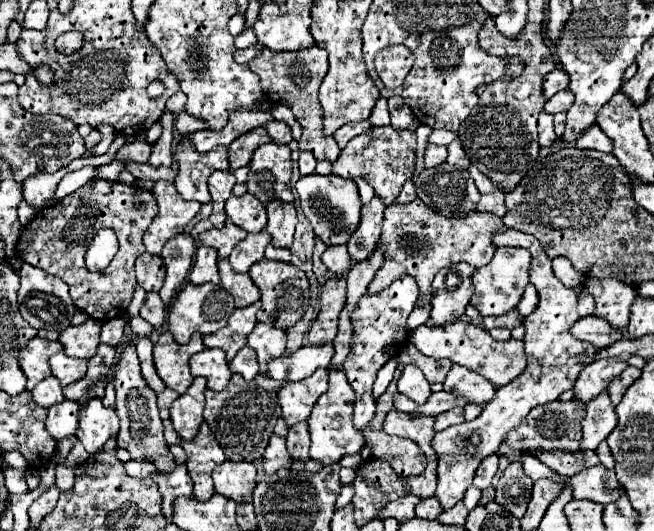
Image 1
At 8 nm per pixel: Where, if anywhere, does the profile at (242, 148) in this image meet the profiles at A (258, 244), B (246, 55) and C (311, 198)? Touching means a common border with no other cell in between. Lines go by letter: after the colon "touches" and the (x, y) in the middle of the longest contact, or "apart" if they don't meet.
A: apart
B: apart
C: apart

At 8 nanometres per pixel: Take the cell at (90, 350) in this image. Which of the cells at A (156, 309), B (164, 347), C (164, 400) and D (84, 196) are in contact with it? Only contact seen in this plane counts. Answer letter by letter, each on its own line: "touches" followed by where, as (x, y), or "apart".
A: apart
B: apart
C: apart
D: touches (95, 319)

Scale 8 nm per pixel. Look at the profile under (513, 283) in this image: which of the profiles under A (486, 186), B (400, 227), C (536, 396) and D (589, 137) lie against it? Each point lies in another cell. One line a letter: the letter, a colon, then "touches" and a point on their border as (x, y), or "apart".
A: apart
B: touches (487, 262)
C: touches (522, 248)
D: apart

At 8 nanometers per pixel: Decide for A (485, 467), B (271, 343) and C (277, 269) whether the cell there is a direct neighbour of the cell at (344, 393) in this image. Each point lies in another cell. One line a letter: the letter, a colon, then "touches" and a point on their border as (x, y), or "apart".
A: apart
B: apart
C: apart

